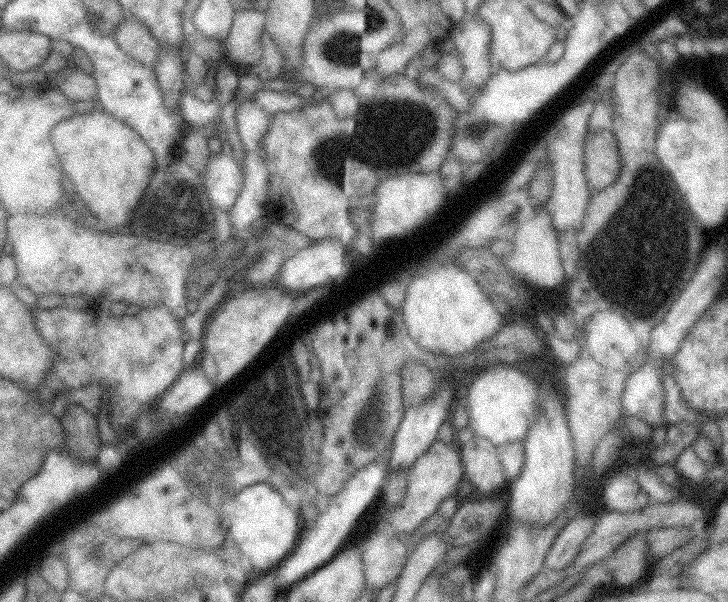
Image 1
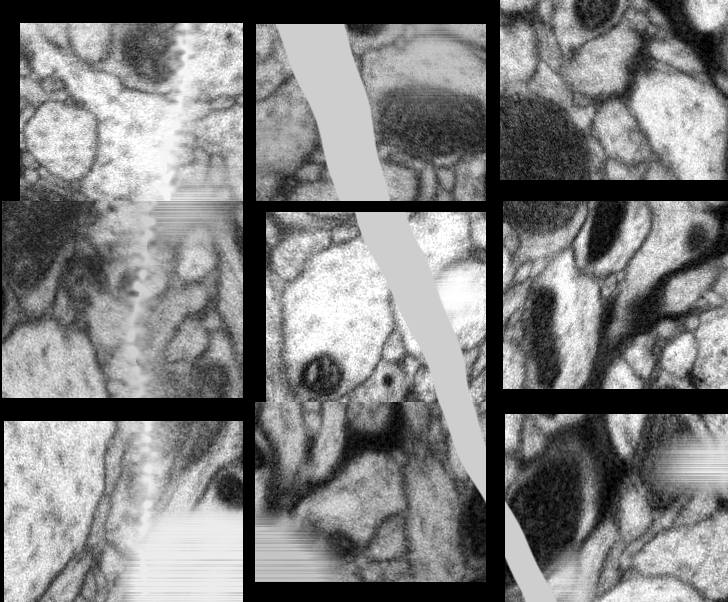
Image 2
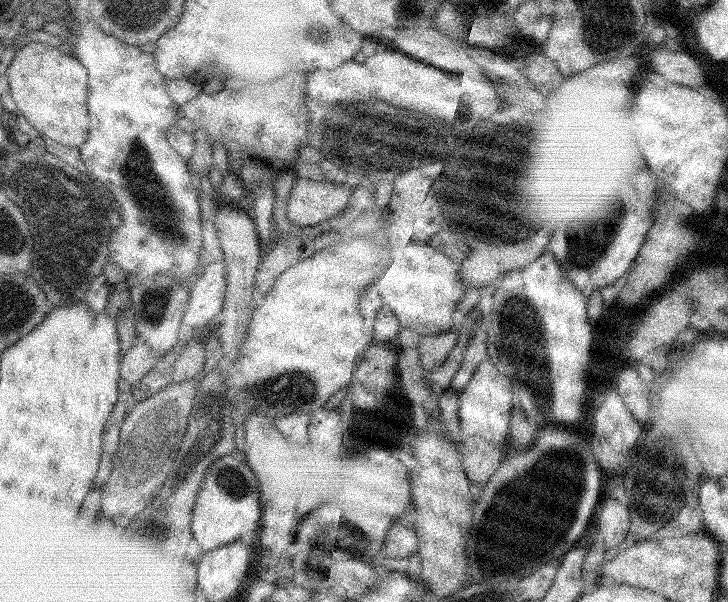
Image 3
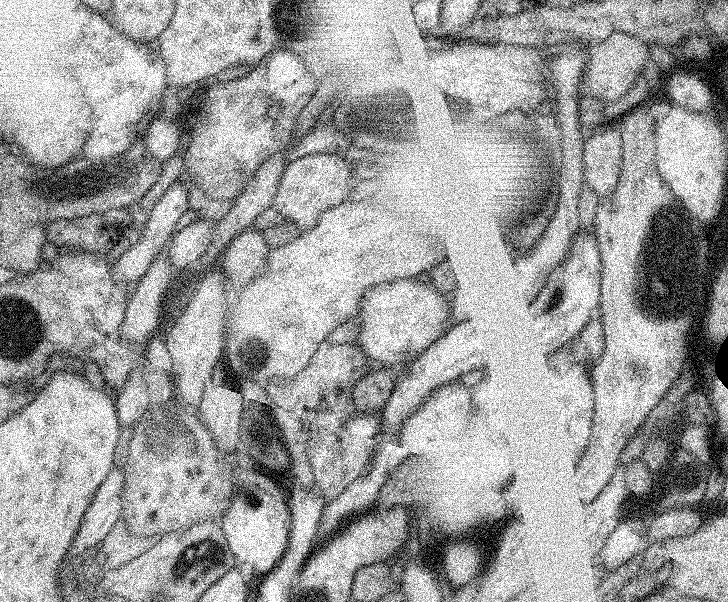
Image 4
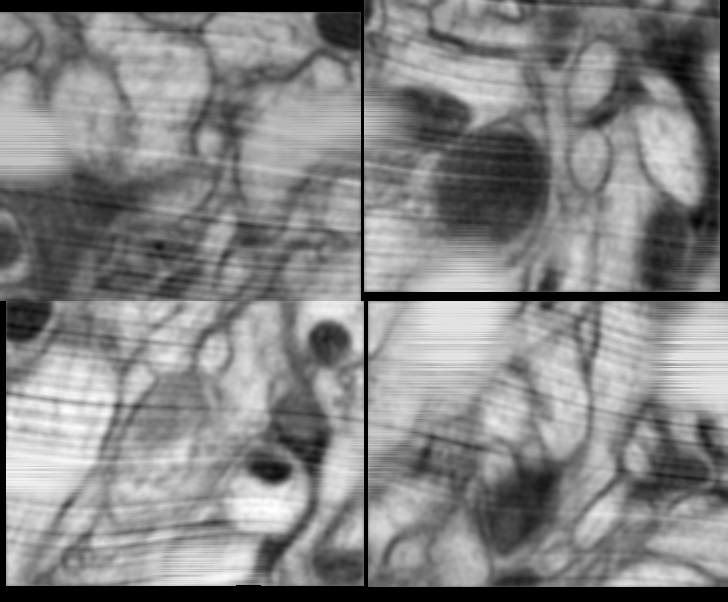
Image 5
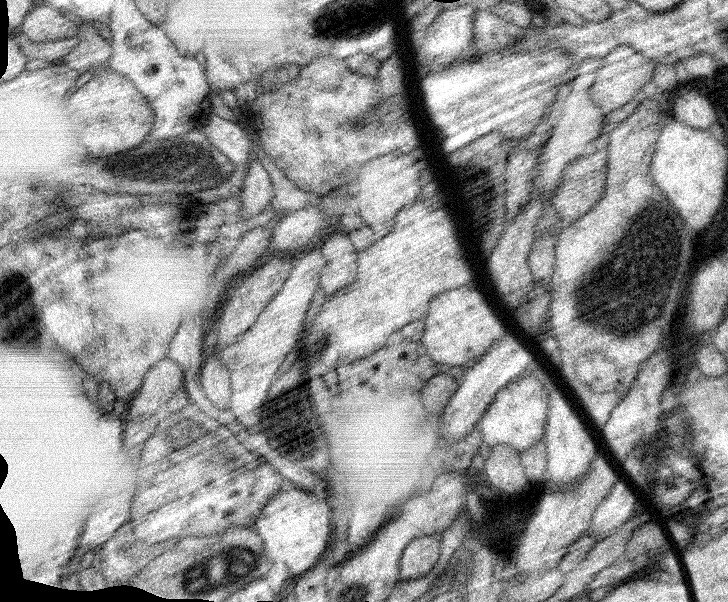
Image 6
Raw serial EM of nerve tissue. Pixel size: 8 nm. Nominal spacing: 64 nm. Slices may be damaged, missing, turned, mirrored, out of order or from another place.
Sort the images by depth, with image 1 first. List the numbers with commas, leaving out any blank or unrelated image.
1, 6, 4, 5, 2, 3

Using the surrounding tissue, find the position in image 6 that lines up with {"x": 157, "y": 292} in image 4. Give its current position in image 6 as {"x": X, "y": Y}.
{"x": 234, "y": 285}

